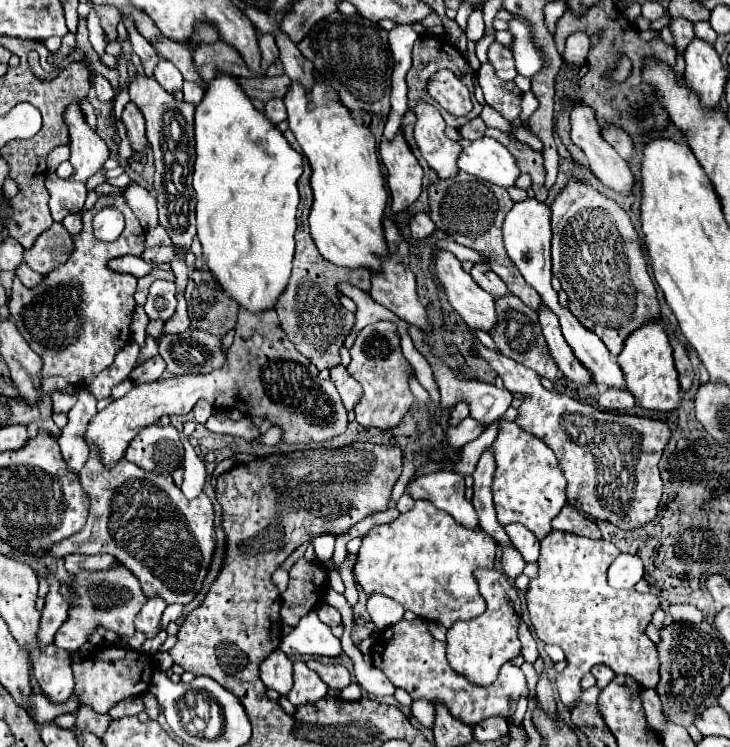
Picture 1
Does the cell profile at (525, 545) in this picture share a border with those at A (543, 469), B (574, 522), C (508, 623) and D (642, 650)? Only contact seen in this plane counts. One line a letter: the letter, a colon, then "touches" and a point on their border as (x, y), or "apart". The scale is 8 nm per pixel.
A: touches (524, 527)
B: apart
C: apart
D: touches (539, 550)

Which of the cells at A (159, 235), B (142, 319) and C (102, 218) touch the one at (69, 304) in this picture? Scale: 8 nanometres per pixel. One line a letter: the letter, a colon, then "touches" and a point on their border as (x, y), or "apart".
A: touches (144, 239)
B: touches (130, 322)
C: touches (123, 224)

